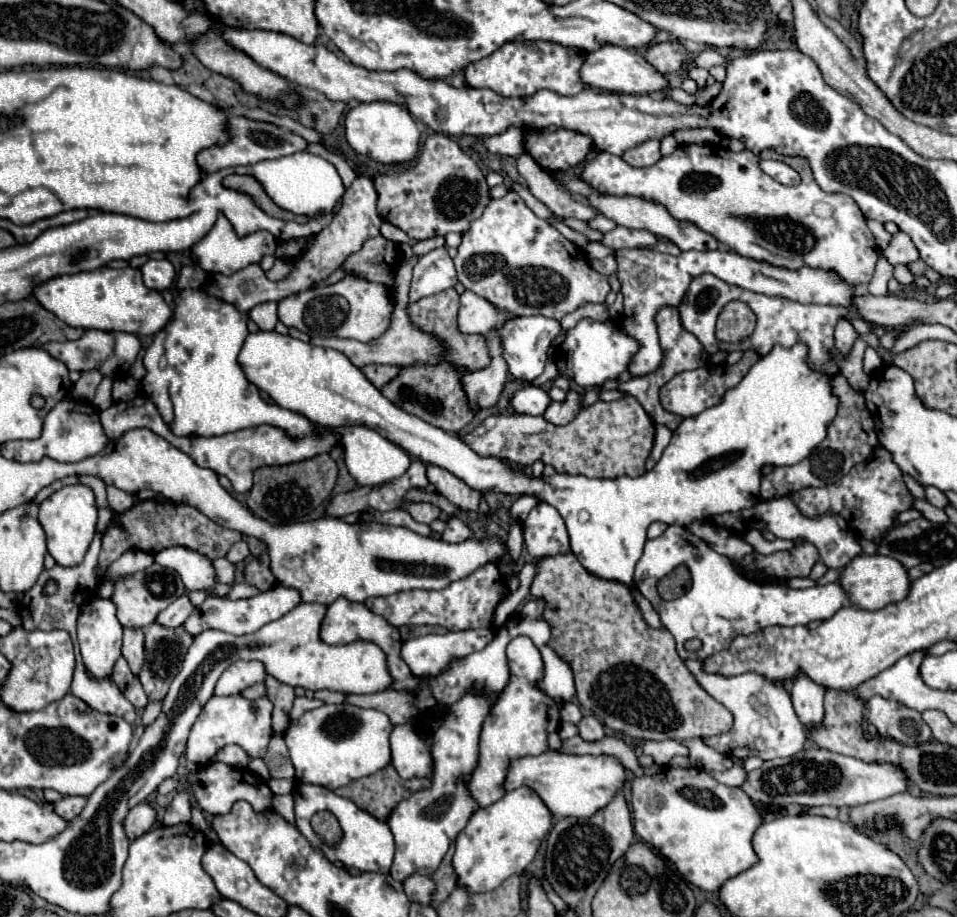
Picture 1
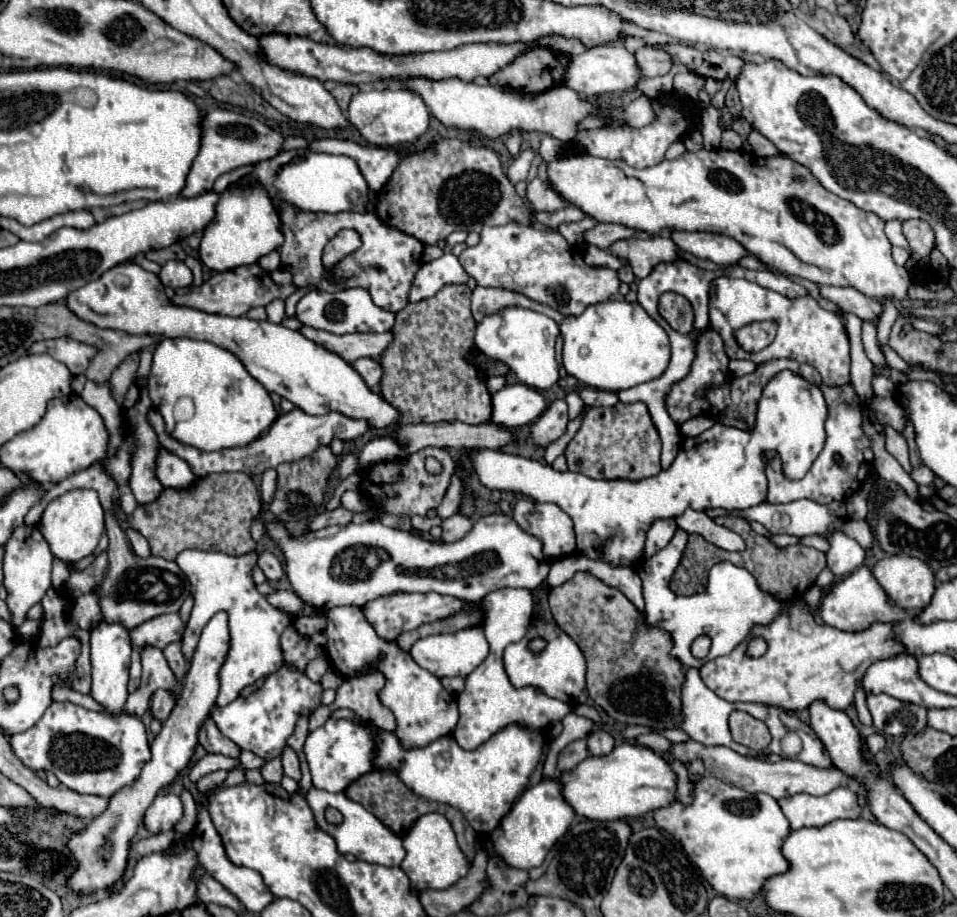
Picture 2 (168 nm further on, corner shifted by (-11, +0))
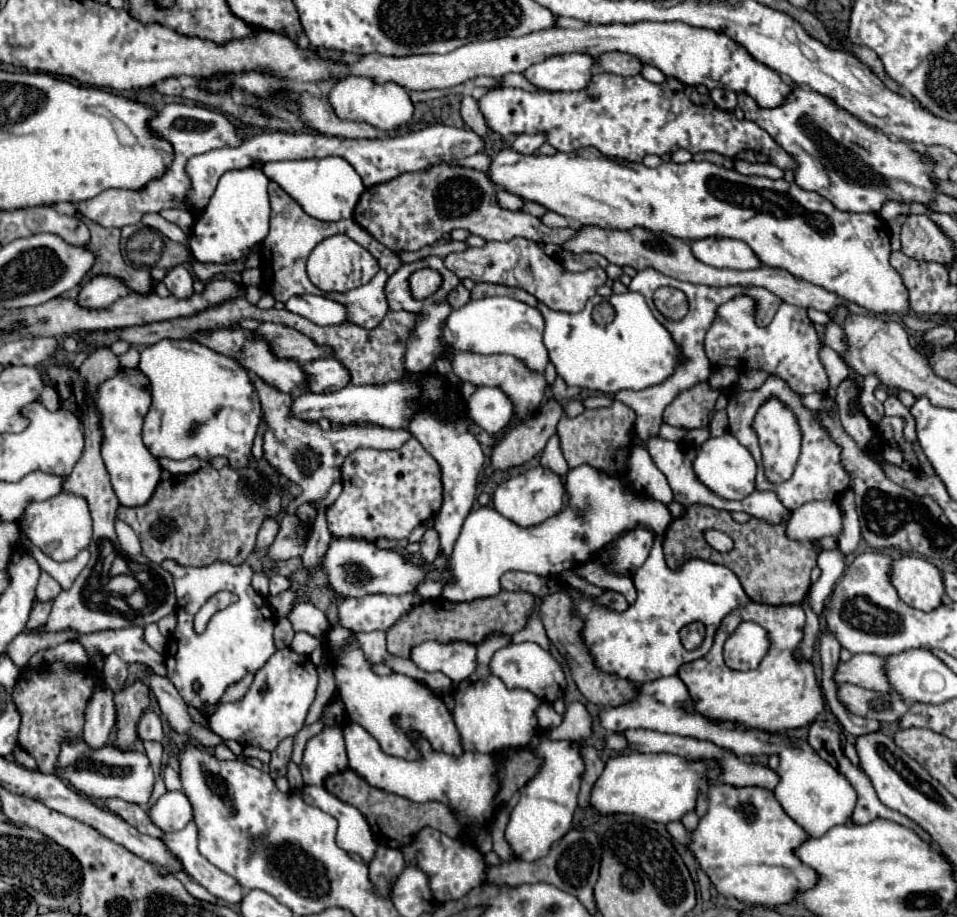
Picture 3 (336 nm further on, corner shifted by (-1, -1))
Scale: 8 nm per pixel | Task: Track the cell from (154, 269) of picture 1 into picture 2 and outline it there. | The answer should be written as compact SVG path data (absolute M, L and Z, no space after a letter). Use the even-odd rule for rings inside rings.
M182 261L164 263L158 277L160 277L164 287L172 287L172 289L192 285L192 271Z

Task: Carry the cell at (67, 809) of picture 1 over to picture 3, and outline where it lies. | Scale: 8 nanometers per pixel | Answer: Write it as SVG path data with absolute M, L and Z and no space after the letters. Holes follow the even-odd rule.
M110 798L110 800L106 800L106 808L112 810L112 812L116 812L130 826L134 826L138 832L148 834L148 836L154 836L154 838L160 838L162 830L152 824L150 816L146 814L146 810L142 806L132 804L132 802L126 802L126 800L120 800L120 798Z

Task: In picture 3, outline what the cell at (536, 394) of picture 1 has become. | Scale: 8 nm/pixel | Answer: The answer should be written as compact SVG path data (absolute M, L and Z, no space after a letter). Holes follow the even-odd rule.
M480 386L466 400L466 412L482 430L496 436L512 420L512 402L504 398L502 390Z

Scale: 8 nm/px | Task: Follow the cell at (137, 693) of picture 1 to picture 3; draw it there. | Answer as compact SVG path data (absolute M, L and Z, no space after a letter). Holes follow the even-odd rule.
M110 654L106 660L104 660L104 668L102 668L102 676L106 680L106 686L112 688L112 690L120 690L120 686L126 684L126 664L120 662L120 658L116 658L116 654Z

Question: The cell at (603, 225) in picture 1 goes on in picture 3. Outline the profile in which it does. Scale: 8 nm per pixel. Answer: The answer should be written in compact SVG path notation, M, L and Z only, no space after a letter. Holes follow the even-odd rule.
M546 212L544 216L540 216L540 220L546 224L546 226L550 226L550 228L566 228L568 226L568 220L564 218L564 216L560 216L560 214L556 214L556 212Z

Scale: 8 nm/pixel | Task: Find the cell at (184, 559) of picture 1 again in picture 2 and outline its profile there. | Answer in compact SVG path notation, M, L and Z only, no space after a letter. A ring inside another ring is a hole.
M186 549L176 557L176 563L184 571L184 575L188 577L194 589L194 609L182 637L182 651L186 659L192 657L198 645L200 633L204 625L212 619L212 615L216 615L218 611L228 613L230 653L224 667L220 669L220 695L216 701L216 705L226 705L234 701L244 687L256 683L260 677L268 677L270 673L276 673L282 667L278 635L286 625L292 625L292 615L286 613L284 609L272 607L264 599L264 595L256 591L254 581L250 577L252 567L256 565L256 553L232 557L220 551Z

